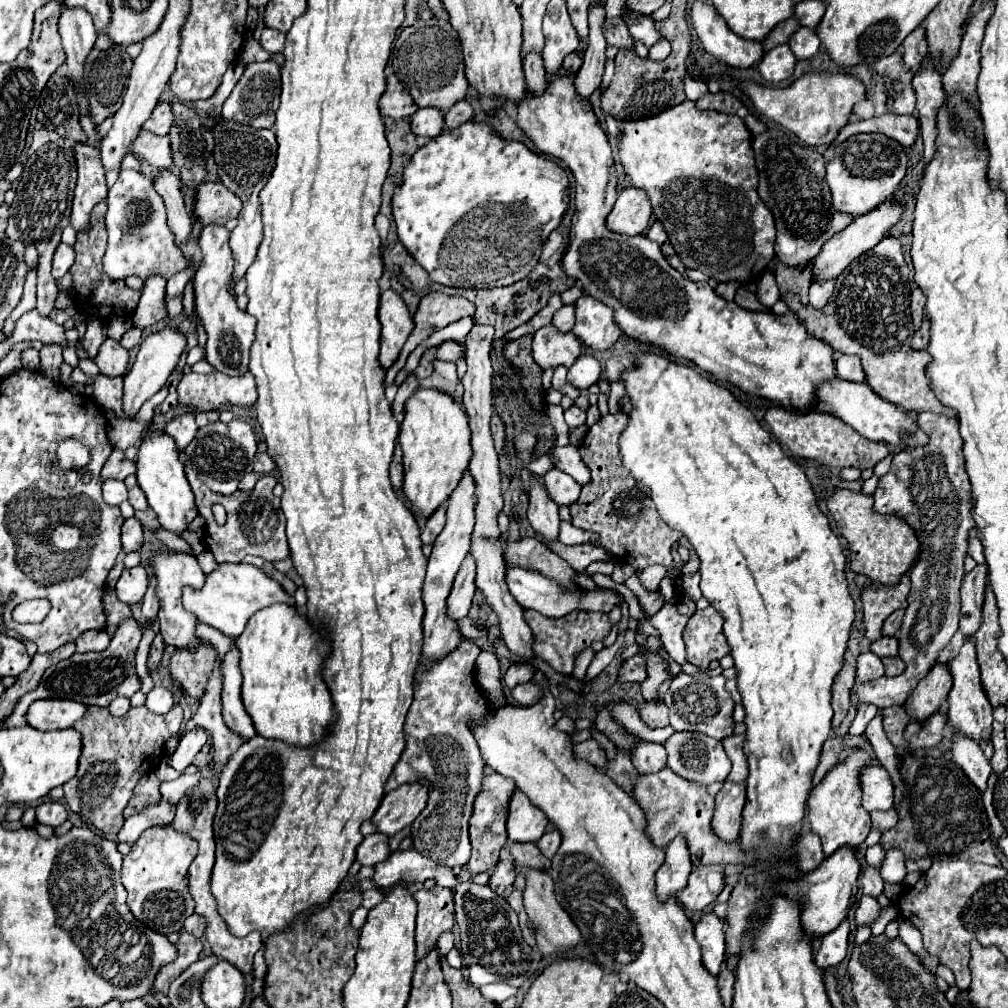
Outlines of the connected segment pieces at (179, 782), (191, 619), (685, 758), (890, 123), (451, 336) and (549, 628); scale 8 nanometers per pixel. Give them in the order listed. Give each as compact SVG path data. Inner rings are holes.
M181 774L181 776L179 776L177 780L173 780L173 782L163 782L163 784L161 784L161 794L163 794L163 798L166 798L176 806L181 798L185 796L183 792L185 792L187 788L199 784L199 774L195 774L195 776ZM181 776L185 776L185 778L181 778Z
M159 550L153 552L149 556L149 566L157 578L157 586L155 586L155 594L161 602L159 608L159 624L161 624L161 636L167 644L175 646L175 648L191 648L197 644L197 634L195 634L195 624L197 618L193 614L189 614L183 604L181 604L181 588L185 584L193 586L193 588L201 588L201 584L205 582L205 574L197 564L197 558L189 552L173 552L173 550Z
M675 732L667 742L667 766L679 774L685 780L699 782L699 784L713 784L713 782L723 782L731 770L731 760L727 758L723 746L719 740L713 740L705 734L699 732Z
M883 114L879 118L869 118L869 120L859 120L859 122L849 122L843 126L837 134L837 138L831 142L831 148L837 144L845 142L853 134L861 132L875 132L875 134L885 134L893 140L897 140L901 146L909 148L915 142L915 136L919 132L919 120L917 116L897 116L897 114Z
M473 316L461 318L461 320L457 320L457 322L449 324L449 326L445 326L443 330L437 330L437 334L435 334L433 338L427 338L427 340L421 344L421 348L423 348L423 350L435 348L441 340L457 340L457 342L463 344L463 342L465 342L465 336L471 332L473 324L475 324Z
M527 610L525 620L531 626L533 636L535 636L535 644L533 644L535 654L541 660L549 662L557 672L567 674L567 676L573 672L577 654L585 648L591 648L593 640L599 640L599 642L605 640L605 636L609 634L609 628L611 628L609 616L605 612L585 612L585 610L571 612L563 618L547 618L535 610Z

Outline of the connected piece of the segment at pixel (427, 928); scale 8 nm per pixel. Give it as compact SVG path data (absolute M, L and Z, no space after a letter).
M435 886L431 890L417 890L415 900L419 904L417 912L417 962L421 962L435 946L443 932L453 930L453 892L451 888Z

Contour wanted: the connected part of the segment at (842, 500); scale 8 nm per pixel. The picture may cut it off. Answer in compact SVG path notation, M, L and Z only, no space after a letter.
M837 490L829 500L827 508L835 518L837 530L847 540L849 568L853 572L865 574L879 584L897 584L899 578L915 564L919 540L915 532L897 516L881 516L873 510L873 498L861 492Z

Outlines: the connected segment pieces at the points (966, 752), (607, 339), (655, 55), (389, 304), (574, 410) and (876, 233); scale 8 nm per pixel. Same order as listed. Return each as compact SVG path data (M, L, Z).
M955 732L951 740L953 740L951 746L953 762L957 762L957 766L963 768L963 772L969 776L969 780L973 780L973 784L979 790L985 790L985 784L991 774L991 766L983 750L979 748L977 740L965 736L963 732Z
M581 296L575 304L577 322L573 334L593 350L607 350L621 336L621 330L613 318L613 310L591 296Z
M661 40L661 42L657 42L657 44L649 50L649 58L651 58L651 60L665 60L665 58L669 56L669 52L671 52L669 42L667 42L667 40Z
M387 288L381 292L379 300L379 322L381 322L381 352L379 362L387 370L397 360L407 336L413 330L413 320L401 296Z
M573 404L569 410L565 410L565 422L567 422L567 426L571 426L571 428L581 426L581 424L585 424L585 412L583 412L579 406Z
M889 200L889 202L885 202L881 208L875 208L873 212L855 218L841 234L837 234L837 236L833 236L831 240L827 240L827 242L823 244L823 248L819 250L819 254L813 258L811 280L813 280L813 282L835 280L835 278L845 270L845 266L851 264L851 260L855 260L857 256L861 256L861 252L867 252L869 248L873 248L873 246L881 240L881 236L887 236L887 234L889 234L889 228L899 222L901 210L903 210L903 208L901 208L895 200Z

